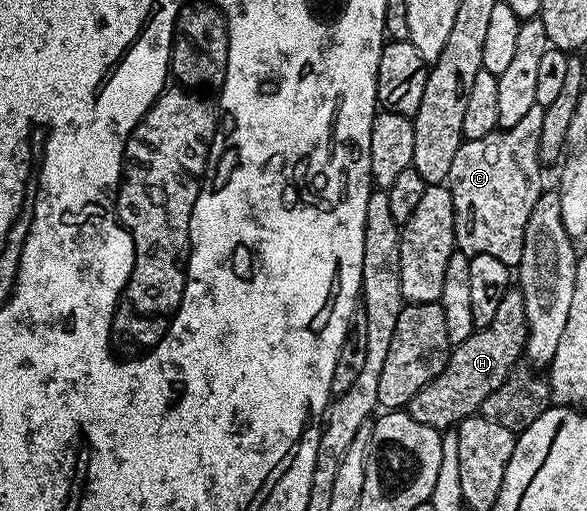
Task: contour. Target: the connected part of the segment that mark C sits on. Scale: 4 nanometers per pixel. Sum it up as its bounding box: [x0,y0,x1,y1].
[447,106,544,268]

